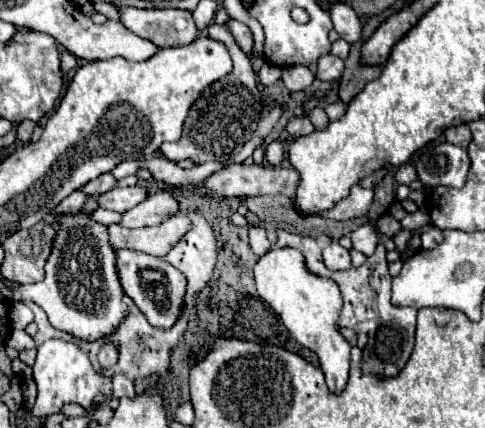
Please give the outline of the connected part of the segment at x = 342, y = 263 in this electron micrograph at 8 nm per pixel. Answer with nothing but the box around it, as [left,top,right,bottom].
[324,241,350,269]

